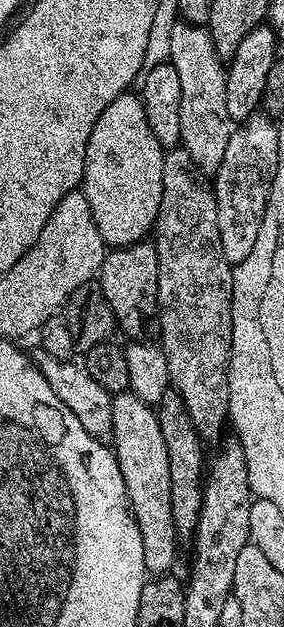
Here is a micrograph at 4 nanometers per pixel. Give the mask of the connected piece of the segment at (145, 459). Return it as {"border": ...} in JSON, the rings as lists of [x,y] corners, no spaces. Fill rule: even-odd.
{"border":[[[126,390],[113,396],[111,422],[111,447],[123,474],[128,507],[141,531],[146,569],[153,574],[168,573],[177,560],[179,537],[171,518],[171,470],[167,470],[167,446],[159,431],[157,413]]]}

